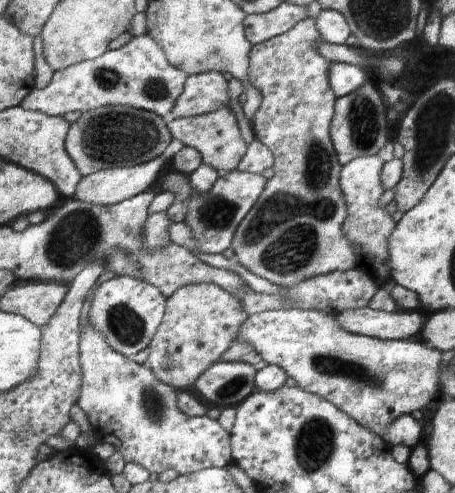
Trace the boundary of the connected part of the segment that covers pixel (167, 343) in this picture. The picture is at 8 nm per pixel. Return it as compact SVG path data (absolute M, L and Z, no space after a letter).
M214 284L187 285L167 303L167 313L152 340L146 366L176 392L194 389L196 380L228 352L248 316L242 302Z

